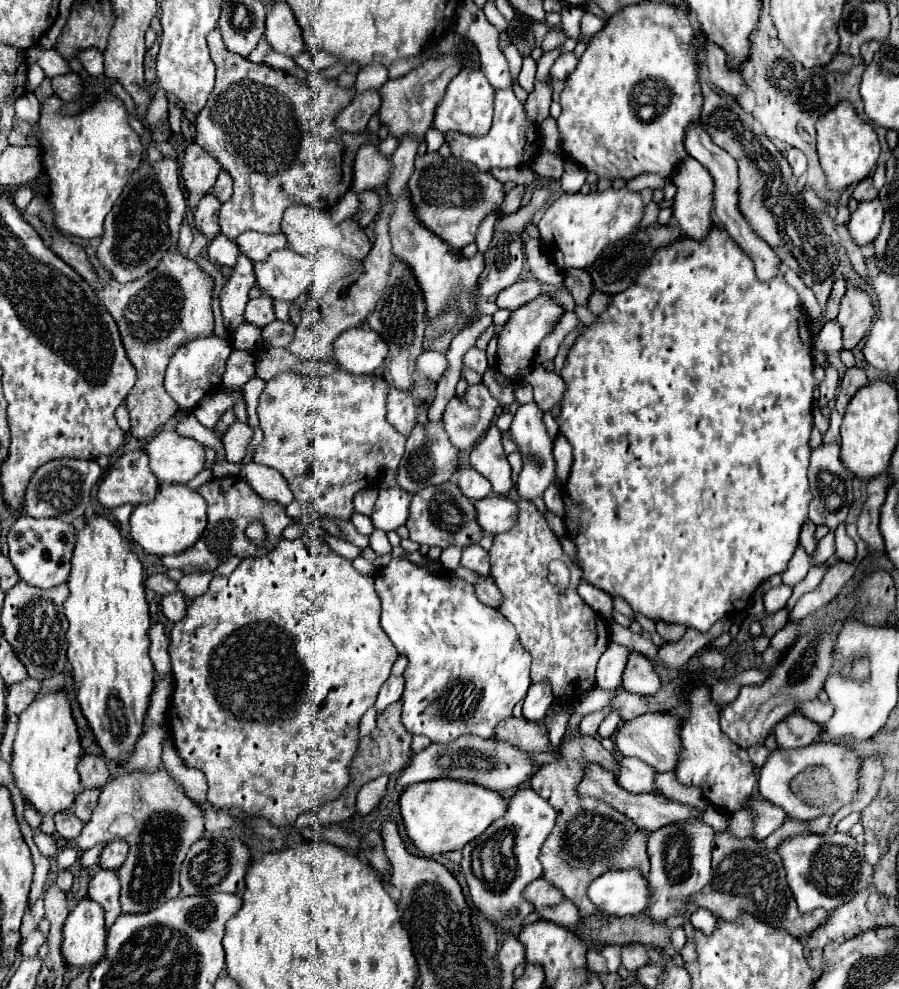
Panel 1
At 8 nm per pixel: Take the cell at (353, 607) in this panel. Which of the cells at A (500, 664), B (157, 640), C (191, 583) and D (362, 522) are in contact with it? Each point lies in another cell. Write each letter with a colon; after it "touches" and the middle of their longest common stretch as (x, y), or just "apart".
A: touches (379, 618)
B: touches (168, 655)
C: touches (202, 593)
D: apart

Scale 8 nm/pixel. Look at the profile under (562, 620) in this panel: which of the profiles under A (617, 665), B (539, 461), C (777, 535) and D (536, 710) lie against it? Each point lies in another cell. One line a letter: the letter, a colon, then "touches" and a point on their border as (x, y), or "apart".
A: touches (595, 668)
B: touches (526, 500)
C: touches (581, 571)
D: touches (548, 684)

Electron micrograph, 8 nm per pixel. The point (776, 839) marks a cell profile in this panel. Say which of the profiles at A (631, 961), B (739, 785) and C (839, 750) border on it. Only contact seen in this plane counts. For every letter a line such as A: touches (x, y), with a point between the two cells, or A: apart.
A: apart
B: apart
C: touches (797, 820)

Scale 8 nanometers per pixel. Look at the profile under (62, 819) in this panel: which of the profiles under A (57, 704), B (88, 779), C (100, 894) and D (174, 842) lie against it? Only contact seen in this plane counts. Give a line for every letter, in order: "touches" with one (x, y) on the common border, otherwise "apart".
A: touches (61, 811)
B: apart
C: apart
D: touches (81, 831)

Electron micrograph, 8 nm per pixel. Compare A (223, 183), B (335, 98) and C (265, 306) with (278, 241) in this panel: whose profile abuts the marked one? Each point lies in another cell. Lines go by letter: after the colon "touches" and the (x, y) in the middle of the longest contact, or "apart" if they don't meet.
A: apart
B: touches (256, 231)
C: apart

